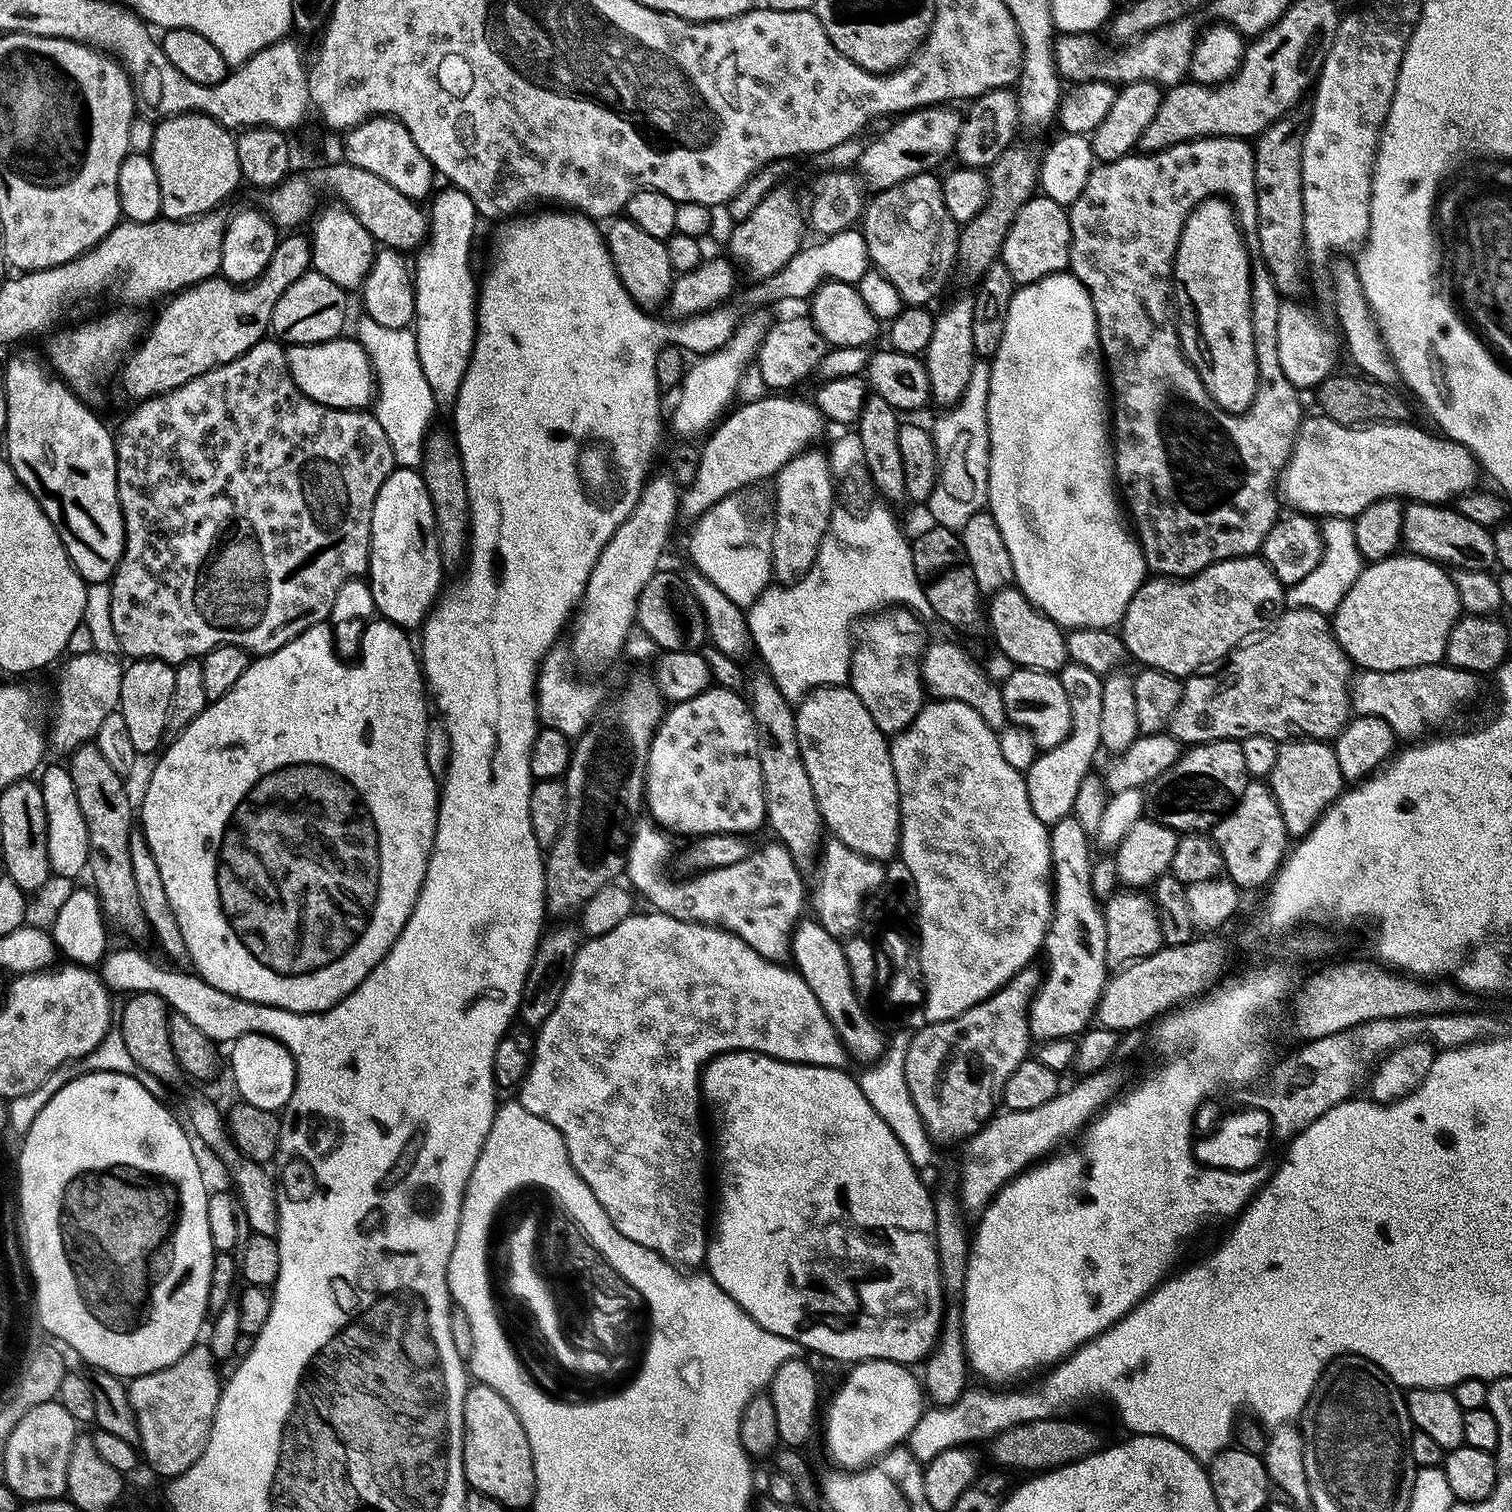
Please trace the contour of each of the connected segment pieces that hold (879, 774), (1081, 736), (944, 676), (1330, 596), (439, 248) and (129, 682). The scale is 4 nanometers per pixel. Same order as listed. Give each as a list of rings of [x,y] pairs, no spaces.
[[[848,686],[815,688],[799,701],[796,729],[802,762],[806,766],[806,774],[810,774],[810,786],[825,829],[835,839],[850,846],[850,850],[871,860],[887,862],[893,859],[900,846],[900,795],[894,778],[892,750],[889,737],[878,730],[874,718],[870,718],[870,710],[862,706],[862,698],[858,698],[858,694],[854,694]]]
[[[1071,662],[1065,664],[1058,675],[1062,682],[1062,690],[1066,690],[1066,698],[1072,711],[1072,729],[1058,746],[1041,751],[1032,765],[1026,769],[1024,777],[1026,794],[1030,794],[1030,810],[1034,810],[1040,821],[1049,826],[1072,815],[1074,798],[1078,798],[1082,782],[1093,771],[1092,763],[1096,760],[1096,751],[1099,753],[1102,748],[1100,739],[1103,679],[1094,674],[1090,666]]]
[[[940,640],[925,647],[921,660],[921,676],[925,689],[935,699],[966,702],[972,709],[978,710],[980,717],[991,729],[1003,731],[1008,724],[1005,714],[1005,702],[1001,687],[992,684],[981,672],[973,658],[958,644]]]
[[[1327,517],[1321,523],[1323,534],[1323,556],[1318,566],[1310,572],[1300,583],[1289,585],[1285,589],[1285,607],[1308,608],[1318,610],[1324,615],[1331,615],[1342,602],[1350,590],[1350,586],[1357,581],[1358,574],[1364,567],[1364,561],[1354,540],[1352,520],[1349,517]]]
[[[444,186],[433,195],[432,206],[428,208],[429,233],[424,244],[415,253],[413,261],[413,288],[415,290],[415,306],[413,308],[412,326],[416,334],[419,365],[434,394],[437,407],[451,409],[460,392],[462,378],[469,366],[476,341],[476,306],[478,303],[478,282],[470,266],[470,254],[476,234],[476,226],[480,215],[465,191],[460,188]]]
[[[136,658],[129,664],[132,665],[127,665],[122,674],[122,690],[120,691],[120,706],[118,710],[123,714],[123,718],[126,721],[130,742],[133,743],[134,750],[137,752],[137,755],[144,756],[144,754],[152,751],[155,753],[159,749],[158,744],[160,740],[163,741],[170,697],[174,694],[174,674],[176,669],[164,660],[150,660],[147,658]]]

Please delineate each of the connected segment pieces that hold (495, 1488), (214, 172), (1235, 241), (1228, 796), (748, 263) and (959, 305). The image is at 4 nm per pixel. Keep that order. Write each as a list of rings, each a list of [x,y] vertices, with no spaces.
[[[473,1383],[464,1396],[464,1479],[469,1489],[496,1499],[505,1509],[533,1503],[536,1475],[526,1430],[510,1402],[485,1384]]]
[[[184,112],[159,121],[150,155],[158,174],[160,214],[166,220],[193,220],[195,216],[215,212],[242,184],[236,136],[200,112]]]
[[[1227,199],[1202,200],[1186,218],[1172,265],[1174,304],[1178,309],[1178,329],[1184,356],[1196,367],[1214,402],[1224,411],[1234,413],[1251,408],[1259,381],[1254,330],[1251,328],[1254,264],[1248,261],[1244,239],[1246,236],[1238,223],[1236,210]]]
[[[1170,770],[1170,774],[1166,774],[1166,780],[1159,776],[1147,785],[1144,802],[1147,815],[1151,819],[1170,826],[1178,834],[1187,834],[1207,833],[1227,812],[1232,811],[1237,800],[1234,799],[1232,790],[1226,790],[1226,786],[1220,780],[1202,780],[1194,778],[1188,772],[1180,774],[1178,770]]]
[[[781,186],[779,188],[776,188],[770,194],[766,194],[766,198],[762,198],[762,202],[758,202],[758,206],[754,206],[754,214],[750,214],[750,218],[739,221],[739,223],[737,223],[733,228],[736,229],[733,230],[732,237],[730,237],[728,240],[728,251],[726,251],[727,255],[731,257],[731,259],[735,261],[737,265],[741,266],[741,264],[744,264],[744,272],[746,275],[749,276],[748,280],[752,282],[768,279],[771,275],[778,274],[778,272],[782,270],[782,268],[786,266],[786,264],[790,262],[790,260],[794,258],[796,254],[798,254],[806,240],[804,239],[804,228],[806,232],[805,213],[802,211],[802,204],[800,208],[799,202],[796,201],[795,194],[792,193],[790,189],[788,189],[788,186]]]
[[[971,295],[960,296],[950,301],[940,313],[935,313],[934,334],[922,359],[930,378],[932,400],[943,406],[957,404],[966,390],[966,382],[970,382],[970,374],[978,359],[974,350],[974,299]]]

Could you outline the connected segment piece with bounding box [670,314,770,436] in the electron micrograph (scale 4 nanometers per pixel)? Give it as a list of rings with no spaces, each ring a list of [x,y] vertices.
[[[752,314],[749,320],[741,319],[730,339],[716,352],[701,355],[696,365],[684,376],[680,384],[680,397],[676,400],[676,409],[672,412],[670,428],[680,436],[696,436],[707,433],[729,411],[732,399],[736,396],[736,387],[744,376],[744,371],[753,363],[760,351],[761,340],[767,331],[770,320],[764,314]]]

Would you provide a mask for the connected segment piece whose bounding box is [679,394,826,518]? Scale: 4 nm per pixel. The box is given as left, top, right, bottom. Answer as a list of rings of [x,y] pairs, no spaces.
[[[768,394],[772,396],[764,396],[761,400],[752,400],[749,404],[744,404],[741,408],[733,407],[707,433],[704,448],[699,449],[700,461],[698,462],[697,473],[694,480],[680,493],[680,510],[679,515],[692,516],[691,518],[699,518],[706,510],[710,510],[710,506],[714,506],[722,498],[737,495],[747,484],[756,484],[759,480],[771,481],[777,472],[782,470],[782,466],[786,466],[786,462],[790,462],[802,451],[811,449],[812,444],[824,432],[826,421],[824,415],[816,409],[815,403],[811,399],[795,400],[792,394]]]

